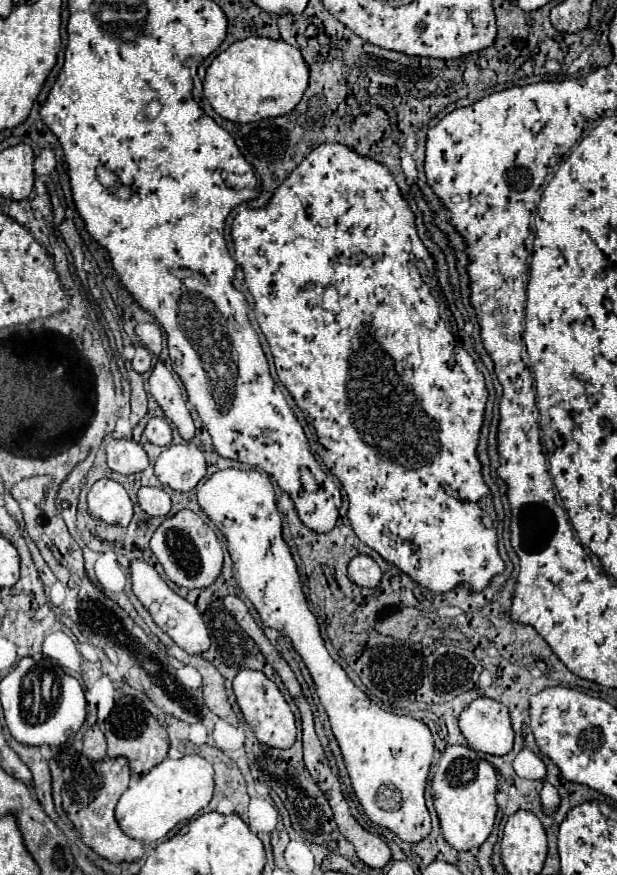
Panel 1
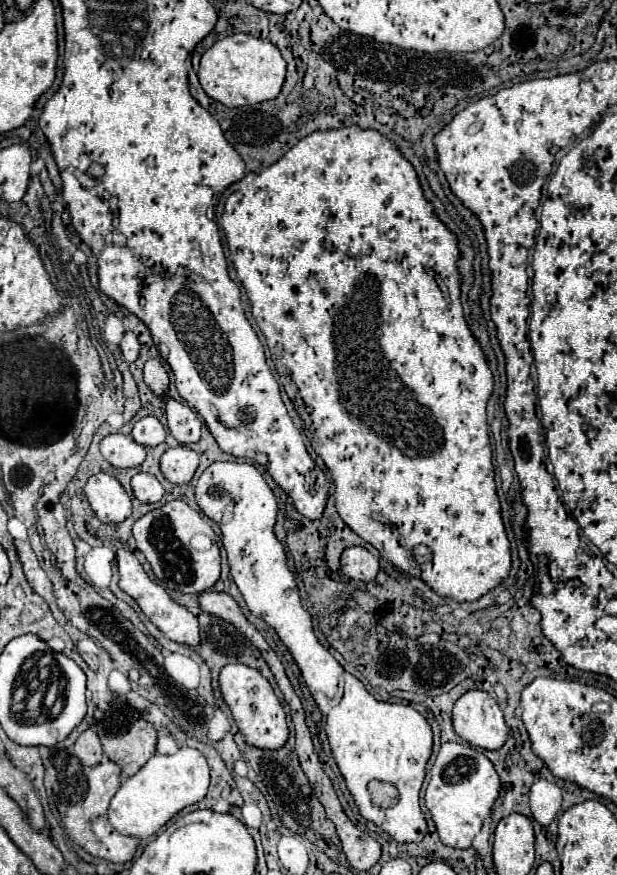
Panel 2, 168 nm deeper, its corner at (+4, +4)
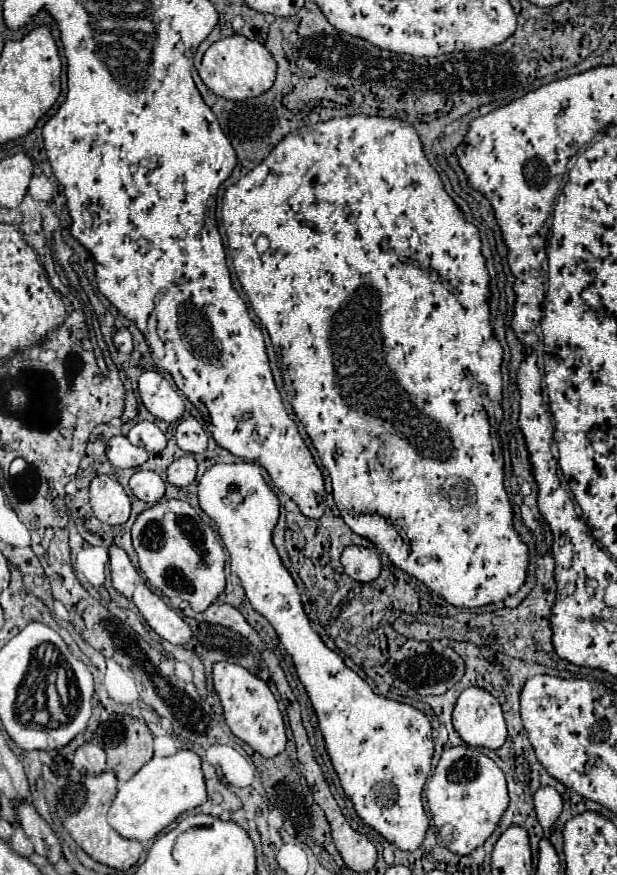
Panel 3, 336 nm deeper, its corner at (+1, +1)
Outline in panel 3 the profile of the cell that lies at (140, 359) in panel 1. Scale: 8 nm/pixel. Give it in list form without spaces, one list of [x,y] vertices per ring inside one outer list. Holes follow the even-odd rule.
[[[121,327],[121,329],[115,333],[113,343],[115,343],[115,347],[117,347],[119,353],[129,355],[129,353],[133,351],[133,339],[131,339],[131,333],[129,333],[125,327]]]

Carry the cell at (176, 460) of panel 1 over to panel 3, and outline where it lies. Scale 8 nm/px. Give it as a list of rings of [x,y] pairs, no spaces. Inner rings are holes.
[[[185,455],[177,461],[173,461],[167,469],[169,483],[177,485],[177,487],[191,485],[195,481],[195,475],[197,475],[197,461],[193,459],[193,455]]]

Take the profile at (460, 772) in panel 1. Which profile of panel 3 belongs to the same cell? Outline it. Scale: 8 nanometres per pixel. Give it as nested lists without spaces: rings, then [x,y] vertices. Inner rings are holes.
[[[475,747],[445,749],[433,775],[427,779],[425,795],[439,845],[459,855],[469,855],[483,845],[509,805],[503,771]]]

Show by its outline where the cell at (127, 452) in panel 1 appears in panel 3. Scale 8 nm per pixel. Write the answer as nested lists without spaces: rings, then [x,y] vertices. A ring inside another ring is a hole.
[[[119,435],[119,437],[111,437],[109,443],[107,443],[107,459],[113,467],[119,467],[119,469],[129,469],[129,467],[139,467],[143,465],[149,455],[145,449],[141,447],[135,447],[129,443],[127,437]]]

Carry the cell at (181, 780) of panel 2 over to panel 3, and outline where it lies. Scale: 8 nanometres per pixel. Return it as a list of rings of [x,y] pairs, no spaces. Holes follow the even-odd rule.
[[[181,749],[171,757],[153,757],[119,787],[119,793],[109,809],[109,825],[125,839],[151,841],[181,813],[195,809],[205,801],[207,791],[201,757],[195,751]]]

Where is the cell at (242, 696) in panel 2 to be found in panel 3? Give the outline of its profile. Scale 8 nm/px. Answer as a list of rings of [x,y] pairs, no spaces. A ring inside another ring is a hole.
[[[215,663],[213,665],[213,685],[223,705],[225,723],[235,737],[245,741],[249,747],[253,747],[263,757],[275,757],[279,755],[279,751],[285,749],[287,735],[285,735],[283,715],[279,711],[275,695],[271,693],[269,685],[263,679],[251,675],[241,665]]]

